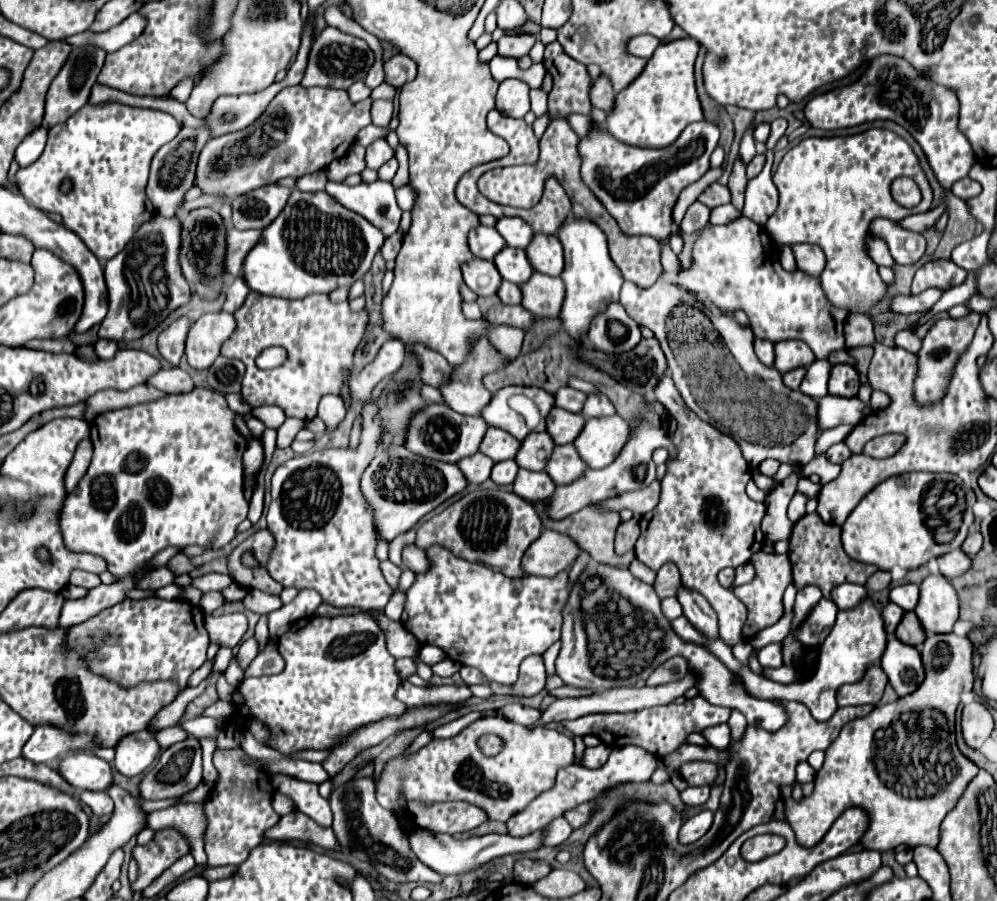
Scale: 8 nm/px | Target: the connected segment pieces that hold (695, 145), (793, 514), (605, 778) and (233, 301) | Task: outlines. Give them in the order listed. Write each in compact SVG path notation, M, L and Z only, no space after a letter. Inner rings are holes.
M593 120L585 138L579 140L581 178L617 220L625 236L647 234L657 240L669 238L673 230L673 206L679 192L697 182L709 170L711 152L717 148L719 128L709 120L689 124L681 136L665 148L637 148L613 138L603 124Z
M797 492L789 504L789 510L787 510L787 516L791 522L797 522L801 516L805 516L805 504L807 504L807 498Z
M625 746L625 748L613 748L609 762L599 768L599 770L587 770L581 766L565 766L561 768L557 782L551 790L543 792L541 796L537 796L527 808L523 808L521 812L513 814L507 820L507 830L511 836L525 836L525 834L533 834L537 830L541 830L543 826L547 826L551 820L563 816L569 808L575 808L583 802L591 802L595 798L599 798L603 792L617 788L621 784L629 784L629 782L645 782L651 778L651 774L657 768L657 758L649 756L649 752L645 752L643 748L637 746Z
M241 278L233 280L233 284L227 286L225 290L225 302L223 302L223 310L225 312L235 312L241 304L241 300L245 300L245 296L249 294L249 288L245 288L245 282Z

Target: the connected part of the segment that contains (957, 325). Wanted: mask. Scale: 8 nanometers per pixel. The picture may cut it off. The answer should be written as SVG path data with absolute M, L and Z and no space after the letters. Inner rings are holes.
M969 312L965 318L941 318L937 320L937 324L927 332L927 336L923 338L923 346L919 356L919 376L917 376L917 384L915 384L915 396L919 404L929 404L933 400L939 400L947 388L953 364L957 362L957 356L961 356L961 352L965 352L965 348L971 344L973 334L979 326L981 314L979 312Z

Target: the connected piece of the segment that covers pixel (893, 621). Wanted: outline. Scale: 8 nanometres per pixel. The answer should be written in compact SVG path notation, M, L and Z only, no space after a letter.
M889 602L889 604L883 608L883 622L885 622L885 632L887 632L887 636L895 636L895 628L897 628L897 624L901 622L901 618L903 618L903 610L901 610L897 604Z

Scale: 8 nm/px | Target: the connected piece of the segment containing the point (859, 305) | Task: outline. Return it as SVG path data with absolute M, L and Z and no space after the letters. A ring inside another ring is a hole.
M869 130L865 134L857 136L841 136L841 138L807 138L805 142L791 148L783 160L777 166L777 176L773 174L773 184L777 184L779 190L779 208L775 214L767 220L765 230L769 236L773 236L779 244L797 244L797 242L809 242L823 248L827 256L827 266L821 274L821 284L835 306L851 308L853 314L867 314L869 306L879 302L885 296L885 282L881 280L875 262L867 256L865 250L865 236L869 232L869 224L875 218L887 218L887 220L903 220L905 216L927 212L933 202L933 192L927 182L927 178L921 174L919 160L909 144L903 144L903 138L889 130ZM909 176L913 178L923 194L923 200L915 208L903 208L897 202L893 202L889 186L895 178Z

